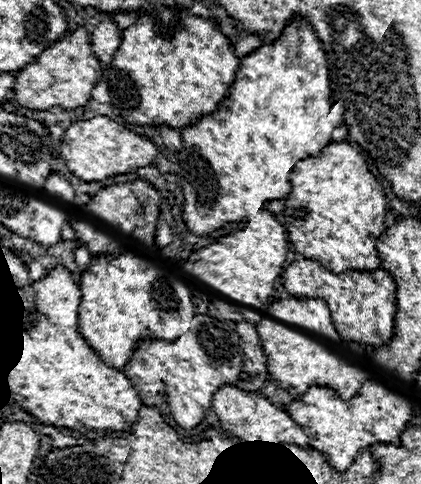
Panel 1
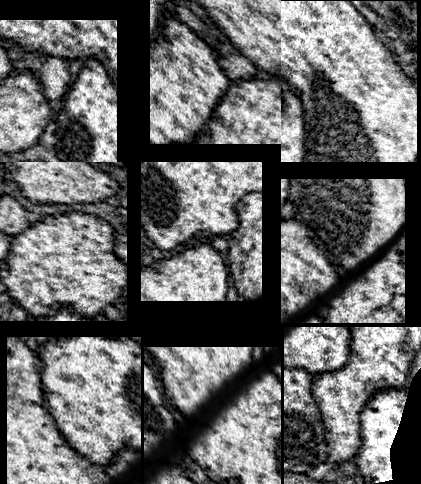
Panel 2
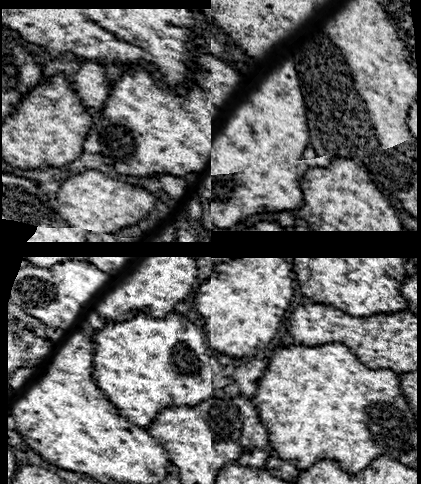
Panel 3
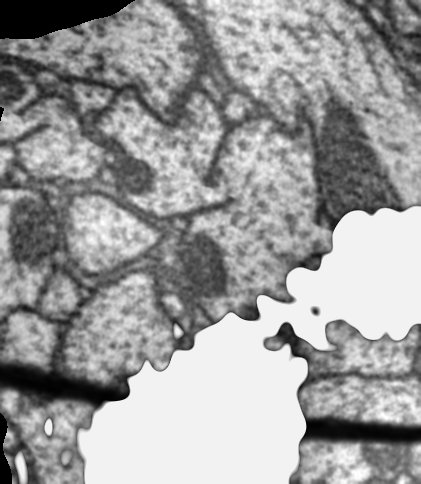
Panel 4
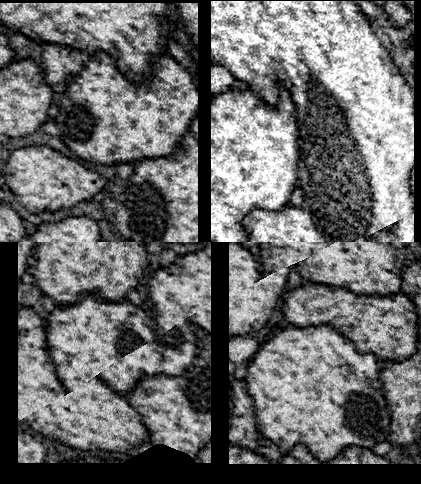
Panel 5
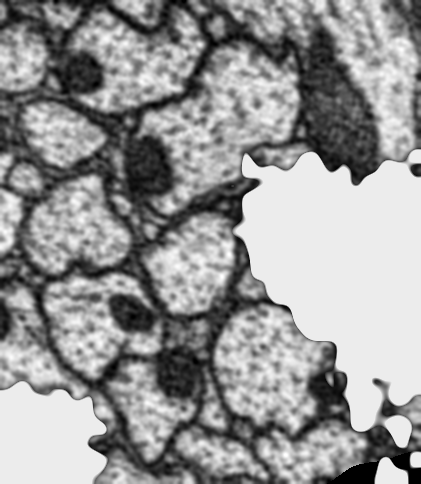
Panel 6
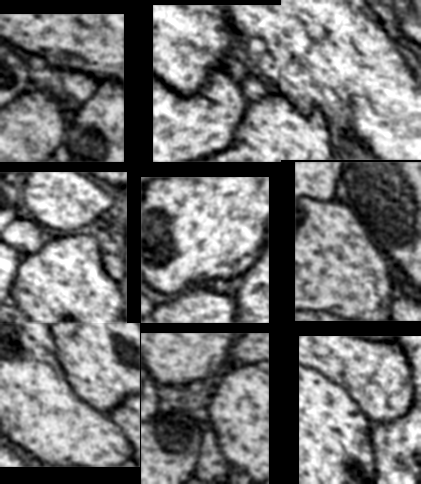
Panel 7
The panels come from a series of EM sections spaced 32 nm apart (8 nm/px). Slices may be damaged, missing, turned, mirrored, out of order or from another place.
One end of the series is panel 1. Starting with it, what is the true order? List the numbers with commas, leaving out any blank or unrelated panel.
1, 3, 2, 5, 4, 6, 7

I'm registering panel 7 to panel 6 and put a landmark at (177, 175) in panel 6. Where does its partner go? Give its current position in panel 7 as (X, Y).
(180, 245)

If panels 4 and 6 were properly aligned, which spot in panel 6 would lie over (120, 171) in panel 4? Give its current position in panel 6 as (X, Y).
(66, 72)

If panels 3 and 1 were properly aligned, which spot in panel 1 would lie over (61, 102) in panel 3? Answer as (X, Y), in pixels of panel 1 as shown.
(79, 56)

